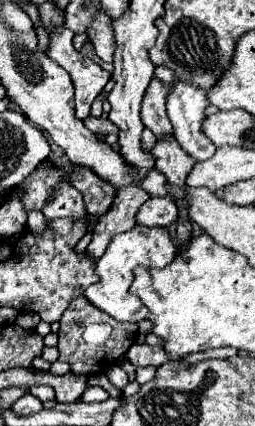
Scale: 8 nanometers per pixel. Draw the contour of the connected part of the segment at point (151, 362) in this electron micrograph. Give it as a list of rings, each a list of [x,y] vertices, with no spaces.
[[[133,344],[127,352],[127,360],[135,366],[161,366],[163,362],[171,360],[163,346],[149,346],[149,344]]]

